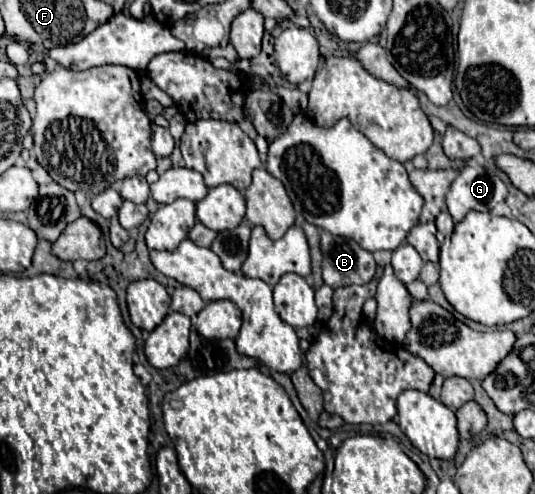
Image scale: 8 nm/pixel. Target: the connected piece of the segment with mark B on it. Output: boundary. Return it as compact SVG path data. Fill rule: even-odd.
M322 232L322 276L332 288L350 284L368 284L376 274L372 252L360 248L354 240Z

